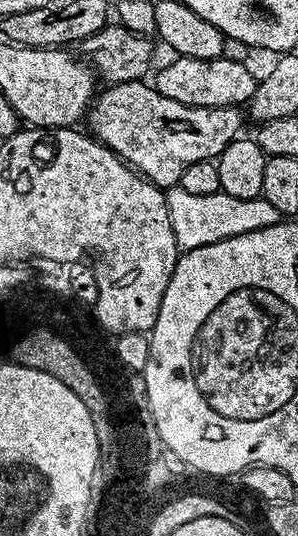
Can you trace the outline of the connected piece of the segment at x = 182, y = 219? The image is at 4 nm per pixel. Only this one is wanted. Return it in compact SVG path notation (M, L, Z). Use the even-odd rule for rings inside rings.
M177 184L167 191L166 197L170 224L174 228L176 245L181 251L202 248L206 244L214 244L230 236L273 226L282 218L274 208L274 204L270 204L262 196L250 200L238 200L238 196L230 196L223 192L210 196L193 196L191 192L186 192Z

